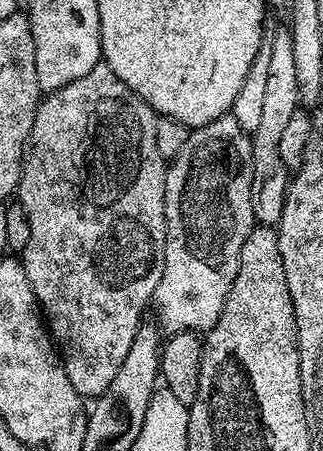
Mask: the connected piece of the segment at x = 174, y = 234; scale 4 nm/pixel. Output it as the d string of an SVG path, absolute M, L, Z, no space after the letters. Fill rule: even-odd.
M233 115L201 125L187 136L184 147L169 162L164 187L166 212L166 246L162 252L164 271L152 298L152 309L158 312L161 332L176 339L176 333L208 331L220 319L228 291L236 279L240 247L256 228L252 215L252 143L250 134L236 123Z

